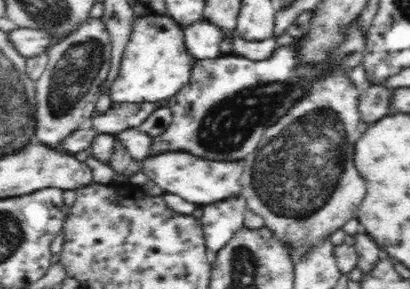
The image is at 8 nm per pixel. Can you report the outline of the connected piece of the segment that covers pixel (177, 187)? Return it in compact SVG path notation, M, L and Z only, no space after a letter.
M169 152L145 158L142 161L143 172L161 190L176 194L187 202L197 206L210 205L213 202L223 202L229 198L241 197L241 176L244 173L244 162L239 160L203 160L203 158L191 158L191 154L181 152Z

